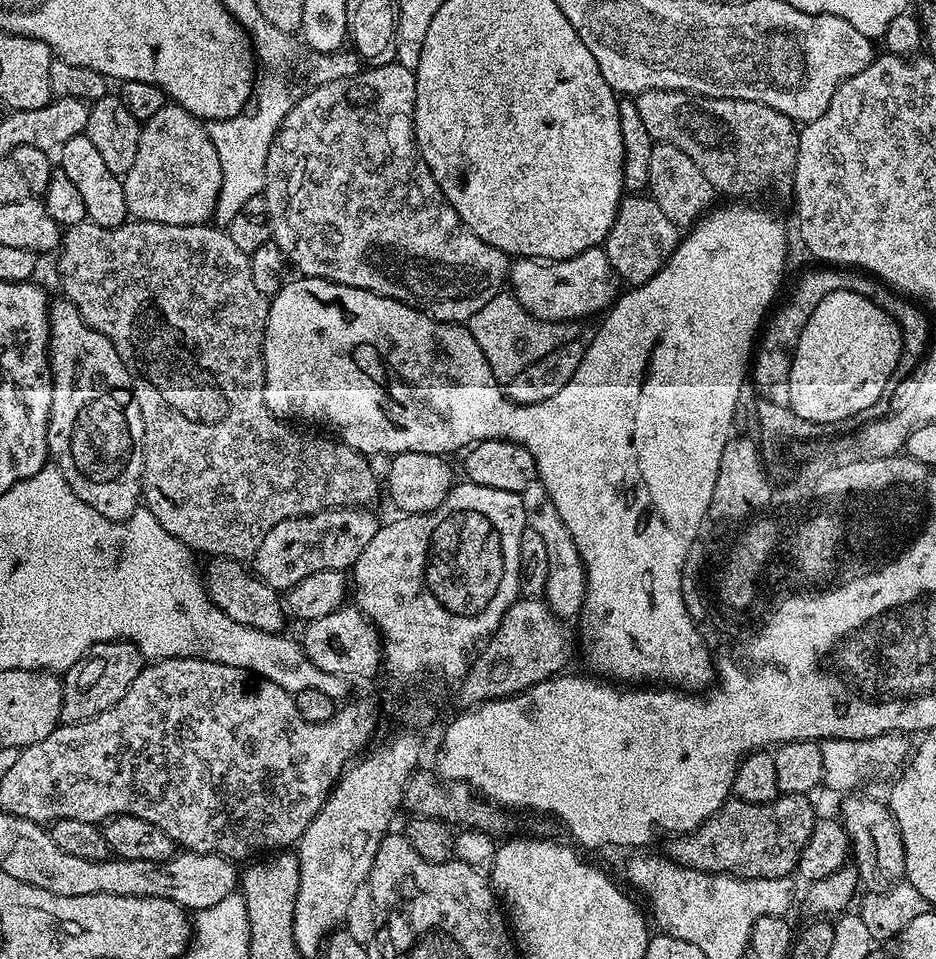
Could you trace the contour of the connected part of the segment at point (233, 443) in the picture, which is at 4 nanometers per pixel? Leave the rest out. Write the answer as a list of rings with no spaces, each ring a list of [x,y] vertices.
[[[133,219],[131,222],[119,224],[116,228],[107,228],[106,226],[98,226],[91,222],[83,224],[75,224],[69,228],[63,229],[60,237],[60,247],[58,249],[58,257],[56,268],[60,271],[60,284],[64,287],[63,295],[71,302],[72,305],[82,314],[82,318],[92,328],[97,328],[98,331],[106,338],[110,338],[112,345],[118,350],[118,358],[122,358],[122,362],[126,366],[126,370],[132,379],[132,393],[140,407],[142,414],[142,422],[144,423],[144,469],[140,475],[140,486],[142,489],[142,504],[143,507],[150,510],[150,514],[154,514],[154,518],[158,518],[158,522],[162,522],[162,526],[166,526],[166,530],[170,530],[170,534],[174,534],[174,538],[178,538],[184,543],[187,548],[195,550],[197,553],[209,552],[207,555],[212,558],[231,558],[241,562],[255,557],[256,552],[262,546],[262,538],[266,538],[266,534],[270,534],[270,530],[274,530],[274,526],[278,526],[278,522],[289,520],[295,516],[312,516],[315,512],[325,512],[327,508],[358,508],[368,506],[372,499],[379,492],[382,492],[382,484],[378,479],[378,473],[372,467],[369,457],[363,452],[356,452],[350,445],[341,442],[336,438],[324,436],[307,436],[304,432],[295,432],[281,417],[276,416],[266,406],[264,401],[264,331],[268,325],[268,306],[270,303],[269,297],[258,294],[258,290],[254,286],[254,282],[250,275],[250,262],[248,261],[249,253],[238,250],[238,246],[234,246],[234,242],[230,242],[227,231],[223,227],[207,224],[187,224],[186,226],[166,226],[158,222],[146,222],[145,220]]]

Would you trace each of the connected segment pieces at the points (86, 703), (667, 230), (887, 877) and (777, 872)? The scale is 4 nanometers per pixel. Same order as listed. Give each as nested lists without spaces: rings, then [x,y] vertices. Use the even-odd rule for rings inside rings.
[[[113,642],[95,644],[74,666],[63,673],[62,710],[60,719],[66,724],[81,724],[99,712],[114,706],[130,690],[134,678],[144,669],[146,660],[133,644]]]
[[[628,194],[621,199],[602,247],[617,277],[623,283],[625,280],[625,285],[635,286],[644,284],[650,278],[654,278],[658,270],[662,270],[662,266],[670,258],[670,254],[674,254],[681,239],[681,229],[677,228],[674,222],[670,222],[670,218],[662,214],[662,210],[658,210],[651,196]]]
[[[849,795],[838,816],[848,831],[850,852],[854,857],[859,883],[868,892],[887,892],[905,879],[906,854],[902,846],[902,834],[898,830],[892,809],[883,799],[871,800],[868,796],[860,795]]]
[[[781,794],[770,804],[755,804],[745,800],[729,798],[702,826],[693,832],[677,835],[668,844],[666,855],[683,868],[693,868],[699,872],[715,872],[725,876],[750,878],[782,878],[792,876],[800,861],[802,850],[810,838],[818,819],[812,809],[809,797],[805,794]]]

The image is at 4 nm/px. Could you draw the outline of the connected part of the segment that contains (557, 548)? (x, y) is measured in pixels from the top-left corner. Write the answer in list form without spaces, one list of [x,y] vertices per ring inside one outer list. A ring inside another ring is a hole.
[[[537,482],[526,486],[526,490],[520,493],[520,497],[522,506],[526,510],[528,527],[536,530],[546,542],[546,551],[549,555],[549,576],[546,578],[543,599],[554,615],[565,622],[571,621],[571,616],[576,618],[581,615],[584,597],[588,594],[584,563],[578,554],[578,546],[574,546],[574,538],[570,530],[566,530],[566,522],[558,518],[558,510],[554,510],[554,502],[543,484]]]

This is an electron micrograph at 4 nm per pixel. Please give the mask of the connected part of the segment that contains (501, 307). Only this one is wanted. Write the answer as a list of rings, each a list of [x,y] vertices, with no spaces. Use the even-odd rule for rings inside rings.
[[[501,294],[490,298],[478,314],[474,314],[466,322],[468,333],[478,342],[478,350],[490,362],[490,370],[494,378],[507,382],[518,378],[526,366],[534,366],[538,358],[546,358],[550,350],[561,348],[564,344],[571,344],[577,339],[581,325],[576,322],[557,322],[555,320],[539,320],[537,316],[530,316],[515,296]]]

